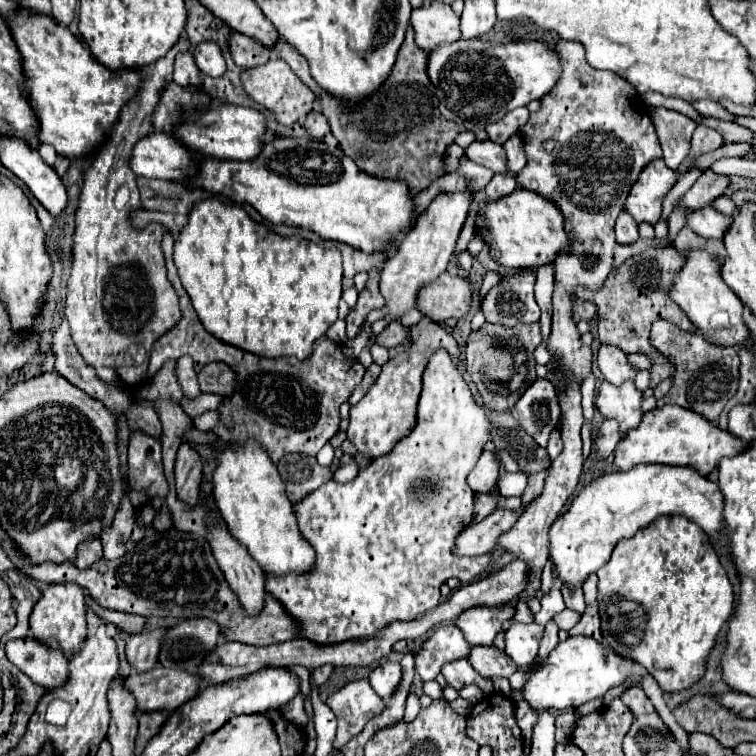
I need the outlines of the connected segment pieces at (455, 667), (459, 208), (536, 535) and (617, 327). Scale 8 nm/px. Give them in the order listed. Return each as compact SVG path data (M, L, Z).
M456 660L456 662L450 662L450 664L444 664L442 666L442 674L446 676L448 684L456 690L462 690L464 686L478 686L484 694L490 694L494 692L494 686L492 686L492 680L488 678L482 678L468 660Z
M460 192L438 194L432 200L432 204L418 216L416 224L406 232L406 238L402 240L396 254L384 262L384 270L380 276L380 294L386 300L388 314L400 320L400 316L416 308L418 290L434 282L446 270L454 254L456 240L466 220L470 202L472 202L472 194L460 194Z
M574 382L566 384L564 394L560 394L560 408L562 408L562 440L564 440L564 452L552 462L550 474L546 478L544 490L542 494L536 498L536 502L532 502L532 506L528 506L528 510L524 510L524 514L518 518L516 526L512 526L512 530L508 530L506 534L502 534L502 538L498 540L498 544L502 544L508 552L516 554L516 558L520 558L522 562L528 564L528 582L524 592L520 594L520 600L524 600L526 604L536 598L536 592L542 586L542 570L548 562L548 530L554 524L554 520L558 518L564 502L568 500L568 496L576 490L578 484L578 476L582 470L582 440L580 440L580 428L584 424L584 416L582 416L582 408L580 408L580 388Z
M674 246L652 248L644 258L632 256L624 262L624 266L612 270L612 274L608 276L608 280L600 290L594 292L584 286L578 286L576 296L594 302L598 306L600 314L598 340L620 346L624 352L646 352L652 356L652 352L656 352L650 344L650 328L654 320L664 318L676 324L678 328L696 330L690 318L666 296L668 286L672 286L676 274L680 272L680 266L684 266L684 252L680 252L678 248Z

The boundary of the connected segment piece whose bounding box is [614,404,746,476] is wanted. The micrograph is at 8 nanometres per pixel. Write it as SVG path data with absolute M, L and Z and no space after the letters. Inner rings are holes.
M664 406L654 408L644 414L638 428L628 430L628 434L618 442L614 452L614 466L618 470L630 470L634 464L674 464L674 466L692 466L702 476L708 476L720 458L734 456L746 448L746 442L734 438L730 432L720 430L704 416L680 408Z

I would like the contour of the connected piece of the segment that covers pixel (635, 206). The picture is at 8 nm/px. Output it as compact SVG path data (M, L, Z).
M658 158L658 162L650 162L632 186L626 198L626 210L636 222L656 224L662 214L662 202L680 176L682 174L668 168L662 158Z

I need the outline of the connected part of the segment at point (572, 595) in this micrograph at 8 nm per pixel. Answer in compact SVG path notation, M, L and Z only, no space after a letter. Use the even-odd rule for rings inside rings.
M562 586L562 594L564 594L564 602L566 602L566 608L570 610L576 610L576 612L584 612L584 596L582 596L582 588L574 588L574 590L568 590L566 586Z

